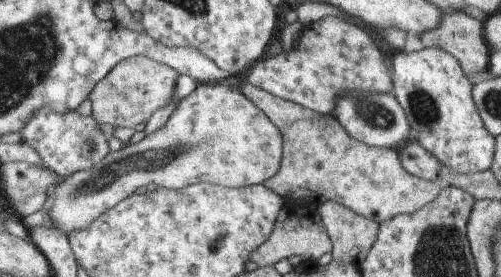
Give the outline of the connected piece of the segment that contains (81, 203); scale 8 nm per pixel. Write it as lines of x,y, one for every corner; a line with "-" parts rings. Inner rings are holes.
240,80
199,84
196,91
185,97
168,123
158,132
148,134
135,144
112,152
92,169
71,175
54,188
46,208
56,228
66,235
86,229
103,213
106,214
123,199
130,197
142,185
155,183
158,187
186,188
202,182
243,188
266,184
282,167
285,143
280,128
248,96
242,93

